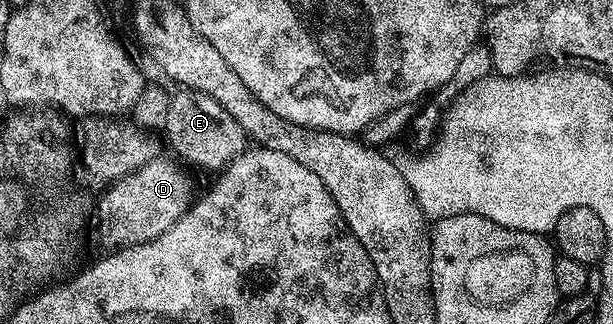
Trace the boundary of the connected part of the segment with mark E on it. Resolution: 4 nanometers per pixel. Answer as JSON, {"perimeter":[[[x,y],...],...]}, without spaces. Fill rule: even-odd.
{"perimeter":[[[180,89],[171,96],[162,135],[167,146],[172,146],[177,151],[175,154],[185,164],[194,163],[213,173],[227,167],[246,149],[246,136],[242,125],[238,125],[238,121],[234,121],[234,117],[230,117],[230,113],[226,113],[226,109],[218,105],[218,101],[214,101],[214,97],[201,91]]]}

